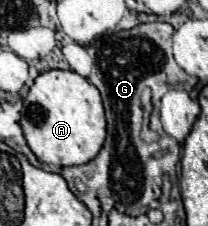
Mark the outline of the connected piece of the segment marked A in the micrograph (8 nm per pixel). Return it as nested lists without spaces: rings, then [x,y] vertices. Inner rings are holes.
[[[49,70],[35,78],[29,94],[23,100],[19,124],[23,128],[23,136],[29,144],[29,148],[37,156],[37,160],[43,164],[57,164],[61,168],[83,166],[83,164],[91,162],[101,152],[101,148],[105,144],[105,134],[107,134],[107,122],[105,122],[105,112],[103,112],[103,102],[101,102],[99,90],[71,70]]]

